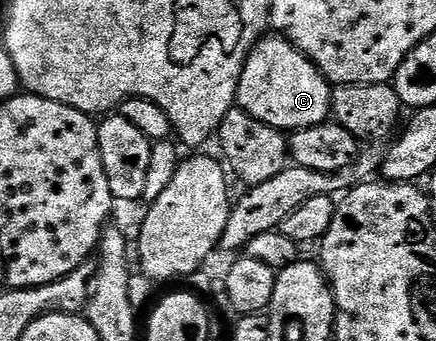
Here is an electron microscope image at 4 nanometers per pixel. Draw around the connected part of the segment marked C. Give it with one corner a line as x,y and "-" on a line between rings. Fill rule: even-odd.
263,36
244,63
238,84
237,108
268,127
297,131
327,124
332,113
332,86
309,58
288,38

